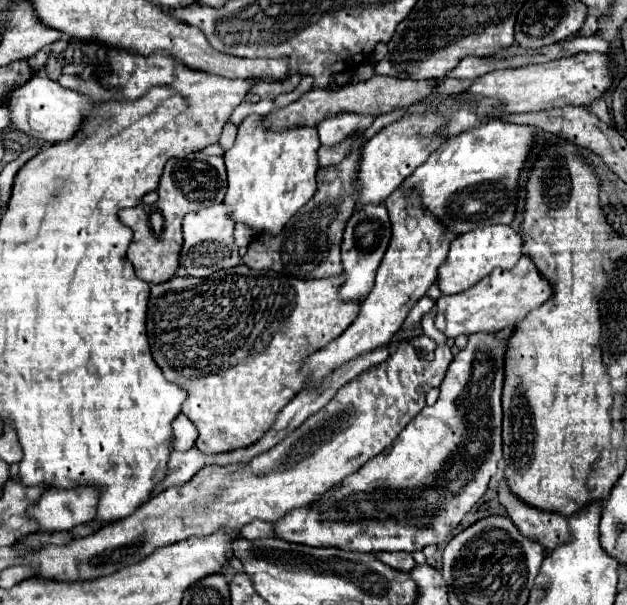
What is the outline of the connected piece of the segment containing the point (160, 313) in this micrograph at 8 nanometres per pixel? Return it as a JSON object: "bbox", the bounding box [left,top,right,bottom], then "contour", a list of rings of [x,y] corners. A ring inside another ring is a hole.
{"bbox":[146,264,360,454],"contour":[[[240,264],[238,268],[234,270],[240,270],[240,272],[234,272],[234,276],[226,276],[226,278],[172,278],[170,282],[164,282],[164,284],[156,284],[152,286],[150,290],[150,302],[148,302],[148,322],[146,322],[146,328],[148,328],[148,338],[150,338],[150,348],[152,348],[152,356],[156,360],[156,364],[162,368],[164,376],[170,380],[170,382],[176,382],[180,384],[182,388],[186,388],[188,392],[188,398],[186,398],[186,404],[182,406],[182,412],[196,424],[200,436],[196,440],[196,448],[202,452],[202,454],[222,454],[222,452],[232,452],[232,450],[238,450],[238,448],[246,448],[254,442],[258,442],[258,438],[262,438],[274,424],[278,412],[286,406],[286,402],[290,402],[300,390],[304,390],[304,378],[302,378],[302,364],[304,360],[324,348],[330,340],[338,338],[356,318],[358,310],[360,310],[360,300],[342,300],[340,298],[340,286],[344,284],[344,274],[336,276],[336,278],[320,278],[320,280],[298,280],[294,276],[284,276],[284,274],[278,274],[278,272],[270,272],[270,270],[262,270],[262,272],[256,272],[256,270],[250,270],[248,266]],[[216,340],[218,342],[222,340],[222,346],[216,346],[212,348],[210,342]]]}

